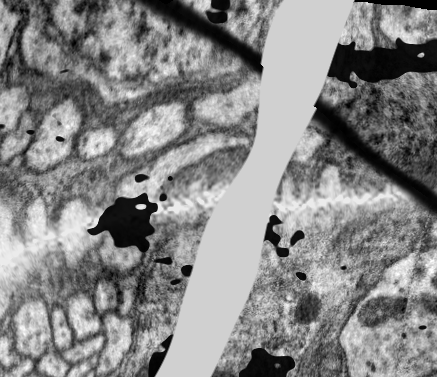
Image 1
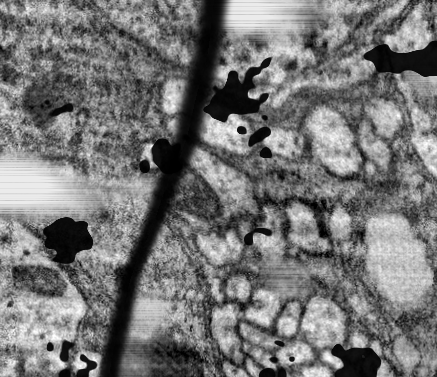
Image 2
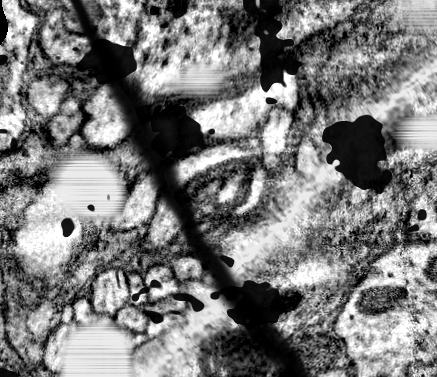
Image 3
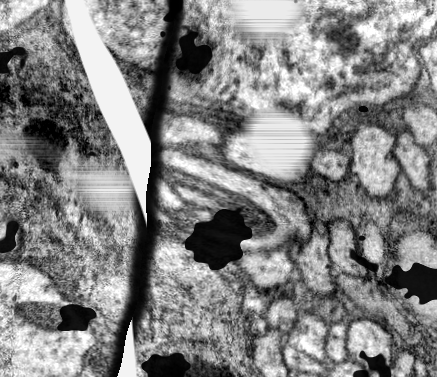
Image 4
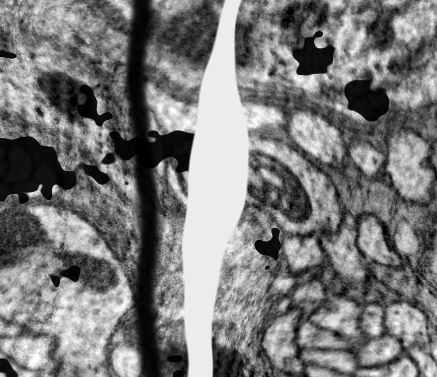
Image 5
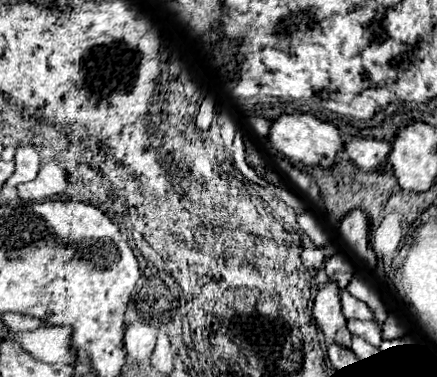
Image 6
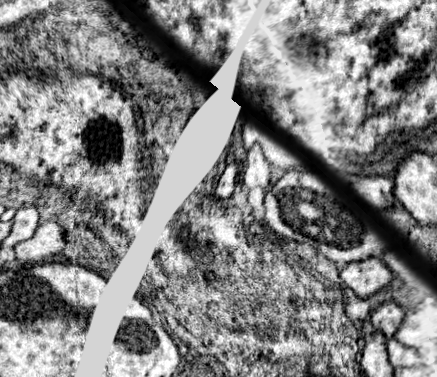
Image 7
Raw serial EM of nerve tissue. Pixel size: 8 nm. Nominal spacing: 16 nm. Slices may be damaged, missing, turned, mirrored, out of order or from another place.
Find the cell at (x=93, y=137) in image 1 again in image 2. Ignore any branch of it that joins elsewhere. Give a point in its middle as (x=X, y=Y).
(x=289, y=144)

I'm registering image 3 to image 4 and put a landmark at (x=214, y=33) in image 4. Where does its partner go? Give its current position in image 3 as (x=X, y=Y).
(x=220, y=0)

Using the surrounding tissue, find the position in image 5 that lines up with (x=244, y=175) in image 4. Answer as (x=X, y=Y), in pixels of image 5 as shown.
(x=299, y=154)

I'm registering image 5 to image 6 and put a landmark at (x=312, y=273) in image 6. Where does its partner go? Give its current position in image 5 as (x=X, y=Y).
(x=274, y=302)

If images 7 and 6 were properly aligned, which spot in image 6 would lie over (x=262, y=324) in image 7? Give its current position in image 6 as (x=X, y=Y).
(x=218, y=248)

